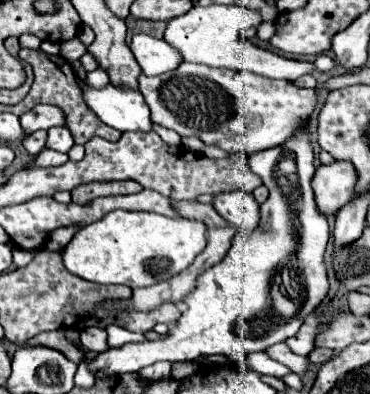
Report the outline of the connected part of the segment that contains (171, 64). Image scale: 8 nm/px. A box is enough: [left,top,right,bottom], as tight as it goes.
[131,34,181,76]

